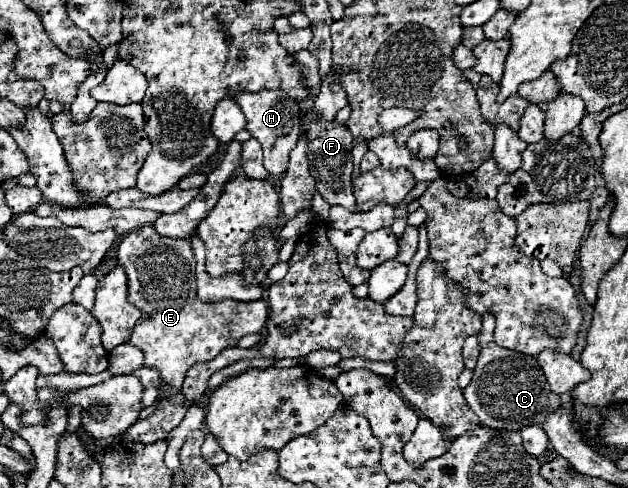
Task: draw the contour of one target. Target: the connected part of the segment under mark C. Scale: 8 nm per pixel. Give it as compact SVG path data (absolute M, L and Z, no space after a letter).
M482 316L482 330L478 334L480 356L478 366L464 396L468 406L478 414L480 424L492 430L522 430L530 424L542 424L560 406L560 396L556 396L534 356L524 356L514 350L500 348L494 342L494 316Z

